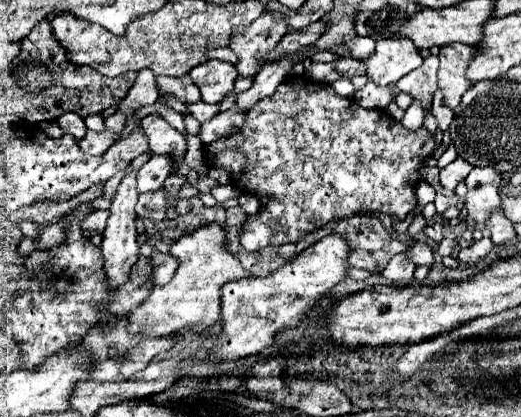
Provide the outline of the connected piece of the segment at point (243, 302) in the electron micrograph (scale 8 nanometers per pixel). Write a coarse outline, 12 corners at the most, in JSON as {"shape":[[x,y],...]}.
{"shape":[[330,233],[268,277],[222,287],[210,359],[256,355],[348,279]]}

